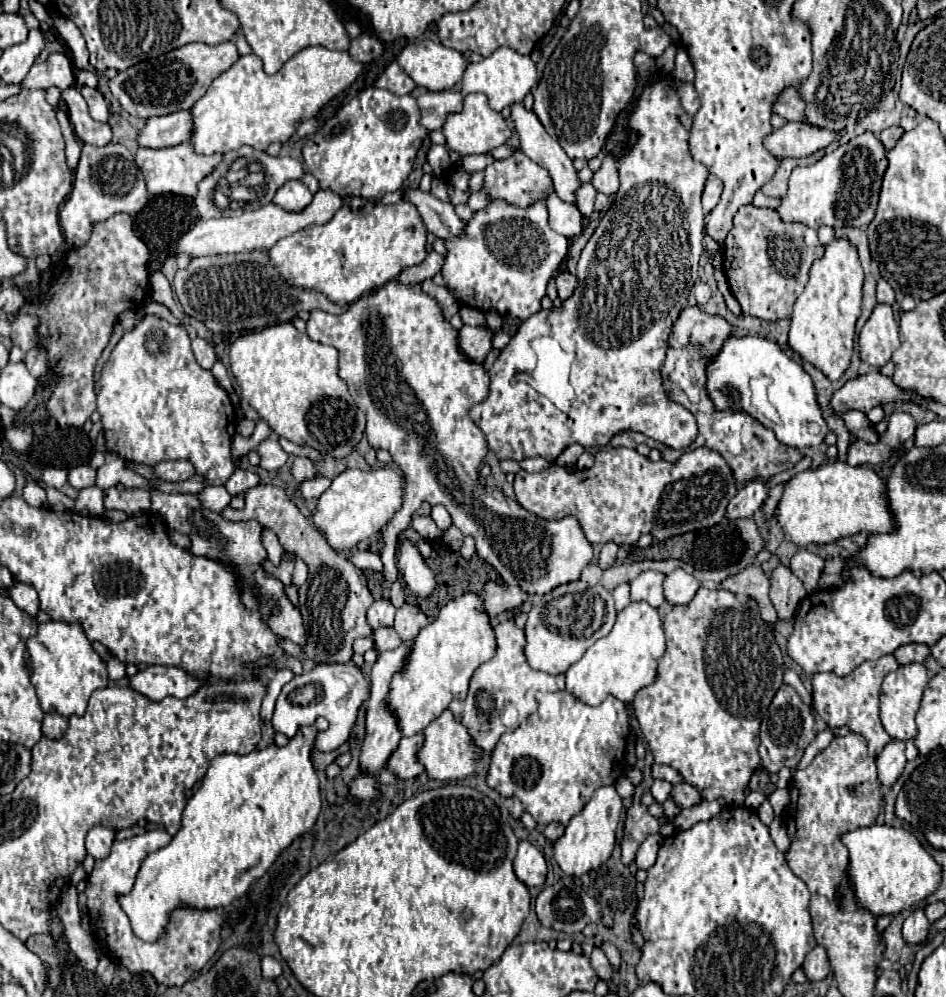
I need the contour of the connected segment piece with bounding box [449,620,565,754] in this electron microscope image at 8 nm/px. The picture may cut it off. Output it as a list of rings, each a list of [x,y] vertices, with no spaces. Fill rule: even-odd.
[[[513,620],[501,622],[493,630],[495,630],[495,640],[497,640],[495,656],[475,670],[471,678],[471,686],[469,686],[469,696],[465,698],[465,702],[449,704],[457,720],[461,720],[469,728],[469,732],[473,732],[473,740],[481,744],[485,754],[491,754],[497,740],[505,732],[515,730],[533,712],[537,712],[537,698],[535,698],[537,692],[543,692],[543,690],[555,692],[555,690],[565,688],[563,674],[551,676],[545,672],[537,672],[527,664],[525,632]]]

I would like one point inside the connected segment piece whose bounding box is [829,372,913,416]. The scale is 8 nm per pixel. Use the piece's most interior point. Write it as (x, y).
(863, 393)

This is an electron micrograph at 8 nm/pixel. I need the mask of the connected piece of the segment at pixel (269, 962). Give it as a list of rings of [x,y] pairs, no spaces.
[[[271,956],[263,958],[261,970],[263,970],[263,978],[265,980],[277,980],[281,976],[281,964],[275,958],[271,958]]]

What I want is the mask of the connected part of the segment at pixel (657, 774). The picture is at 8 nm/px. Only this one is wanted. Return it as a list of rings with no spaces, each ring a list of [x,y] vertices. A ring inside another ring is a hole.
[[[653,764],[651,776],[653,776],[653,778],[663,778],[663,780],[667,780],[667,782],[671,782],[671,784],[679,784],[679,782],[681,782],[679,772],[665,764]]]

